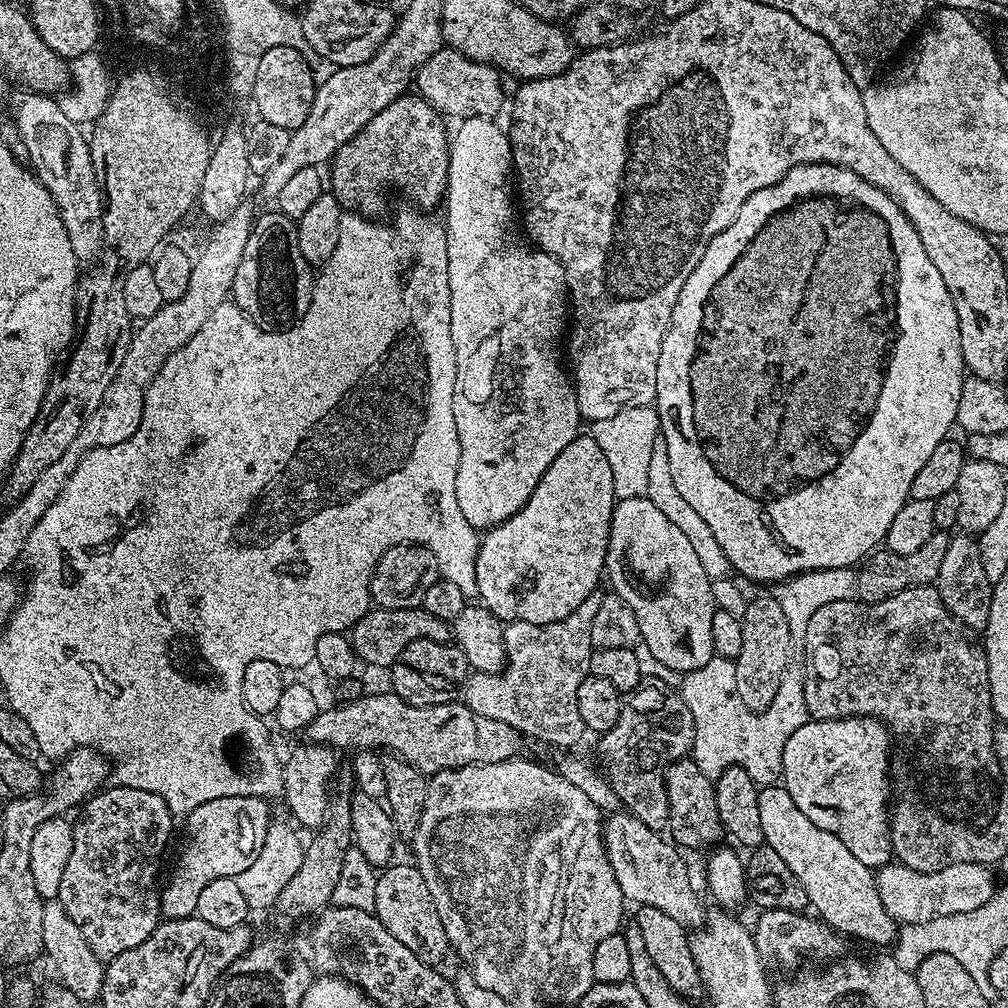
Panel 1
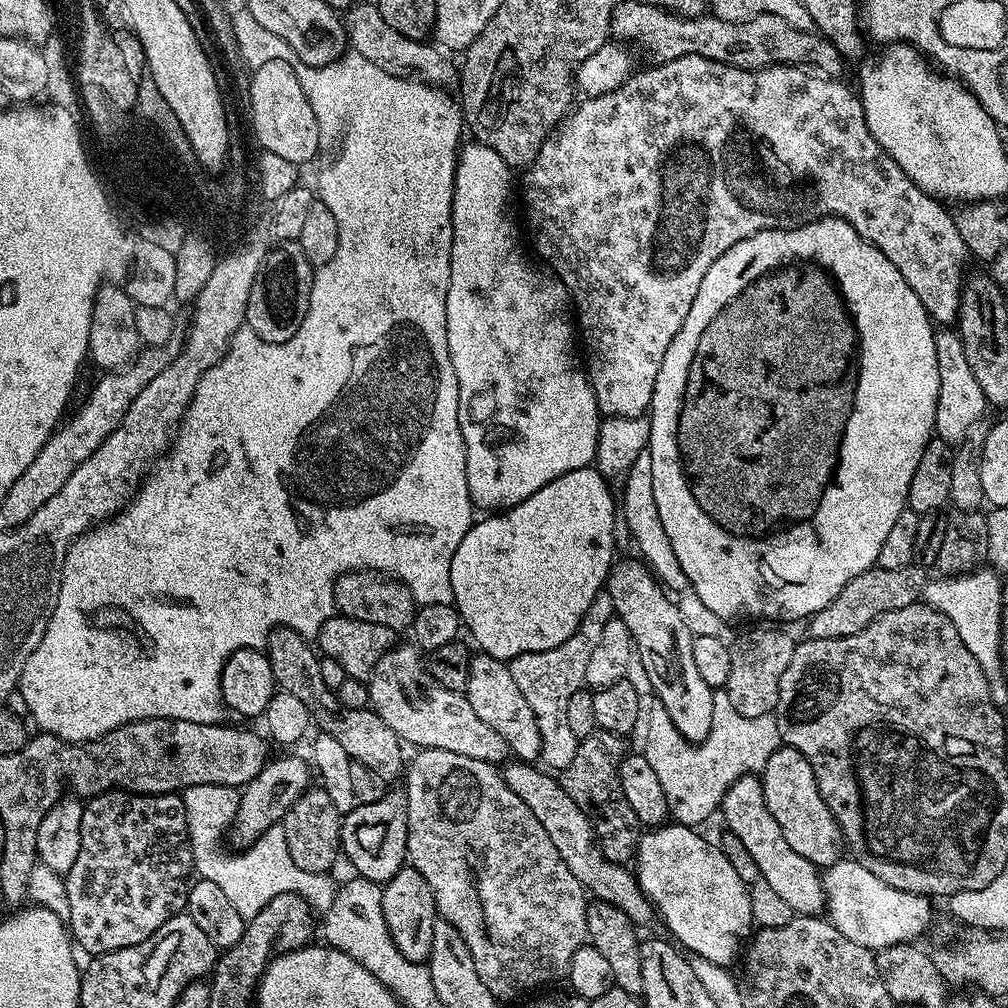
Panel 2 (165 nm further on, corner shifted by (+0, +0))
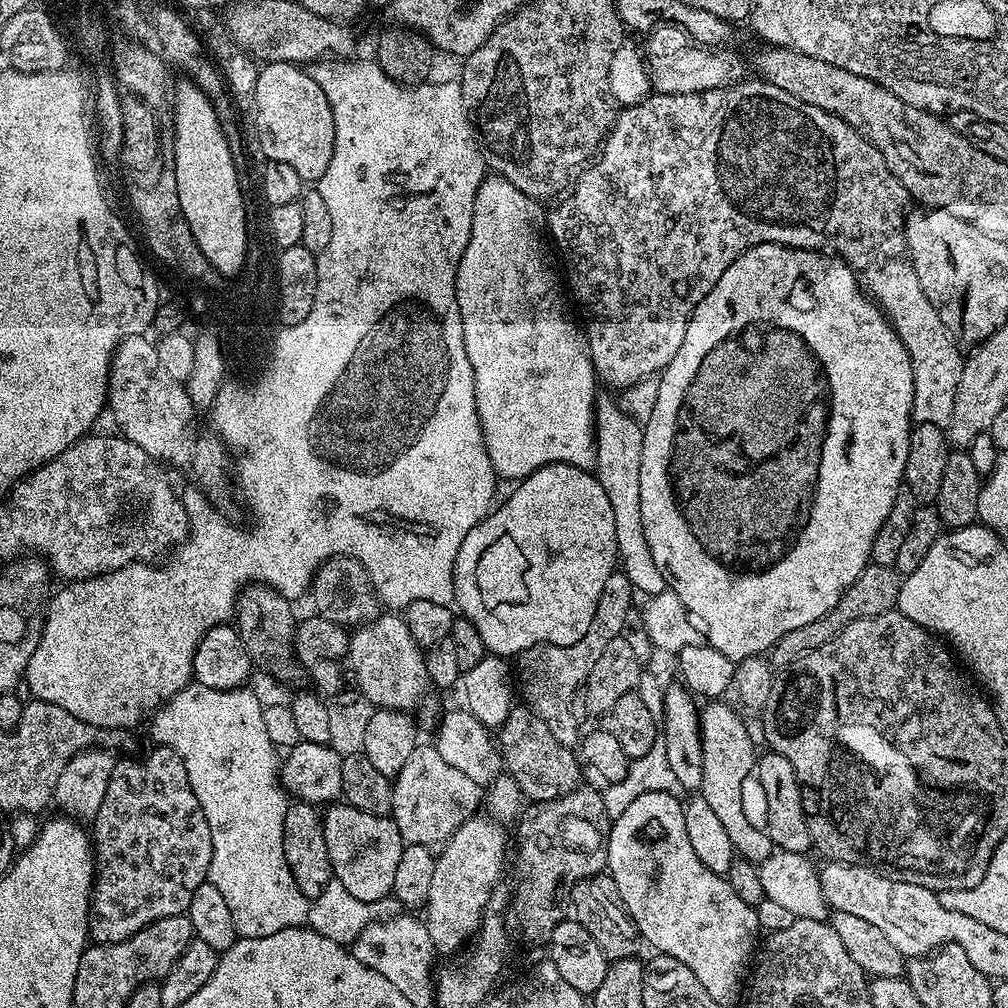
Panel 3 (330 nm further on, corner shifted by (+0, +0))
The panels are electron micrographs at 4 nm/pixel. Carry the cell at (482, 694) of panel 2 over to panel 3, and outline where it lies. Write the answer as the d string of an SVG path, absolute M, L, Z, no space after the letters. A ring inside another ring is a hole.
M513 707L506 722L499 725L498 732L500 732L498 747L503 767L507 775L514 778L521 793L529 801L557 800L570 794L575 788L581 787L580 768L582 769L582 764L577 753L571 748L562 746L562 743L554 738L546 722L536 716L529 707Z

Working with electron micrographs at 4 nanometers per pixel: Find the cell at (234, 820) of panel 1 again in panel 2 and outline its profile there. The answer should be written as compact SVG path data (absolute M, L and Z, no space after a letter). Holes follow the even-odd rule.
M296 756L271 759L249 784L244 785L239 793L240 800L235 801L236 815L230 820L232 836L240 846L253 844L263 832L277 827L290 810L290 806L294 806L296 799L310 787L310 764L307 759L304 760L299 760Z

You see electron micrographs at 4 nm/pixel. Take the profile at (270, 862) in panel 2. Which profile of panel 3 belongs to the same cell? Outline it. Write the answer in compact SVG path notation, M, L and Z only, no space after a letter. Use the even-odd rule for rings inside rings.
M190 682L178 694L163 701L157 708L152 720L152 736L160 746L171 746L184 760L190 786L206 814L212 839L212 861L208 867L208 880L218 886L230 914L234 917L237 937L266 938L266 934L278 934L278 930L311 926L323 936L329 936L334 942L345 946L362 934L366 925L384 917L397 915L398 905L395 899L382 899L374 904L367 904L354 898L335 878L328 884L322 902L317 908L311 908L309 897L304 896L296 885L294 874L284 857L282 846L282 826L284 815L290 803L290 797L280 783L281 761L276 760L278 748L272 744L266 734L263 721L265 705L251 692L251 687L234 690L210 690Z

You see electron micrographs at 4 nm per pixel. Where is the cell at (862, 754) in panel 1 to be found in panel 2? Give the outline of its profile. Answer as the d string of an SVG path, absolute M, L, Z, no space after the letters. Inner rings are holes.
M781 746L766 762L762 773L762 787L764 790L764 801L774 814L774 822L778 822L778 827L782 829L782 838L790 842L790 850L802 854L810 863L816 865L821 870L827 870L831 864L836 864L845 855L846 845L844 836L840 832L838 822L830 814L826 802L821 798L818 790L818 782L814 778L814 770L810 770L810 762L798 750Z

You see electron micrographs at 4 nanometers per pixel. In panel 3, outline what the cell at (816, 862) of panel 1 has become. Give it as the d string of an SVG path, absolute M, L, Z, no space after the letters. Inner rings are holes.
M708 702L703 705L700 712L700 741L702 742L702 782L698 789L699 795L706 798L706 803L714 810L714 814L720 820L720 823L732 843L732 851L737 857L748 860L749 863L758 866L774 850L772 839L768 837L767 831L760 828L744 813L744 779L753 775L758 751L752 745L752 736L748 733L748 728L744 725L744 720L728 704L724 702Z

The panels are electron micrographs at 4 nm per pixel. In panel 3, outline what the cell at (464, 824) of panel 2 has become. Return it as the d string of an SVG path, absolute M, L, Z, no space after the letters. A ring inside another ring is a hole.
M421 743L416 747L410 758L395 779L392 780L392 810L390 816L398 830L405 845L426 844L429 846L443 845L456 833L456 828L462 826L469 816L477 815L476 803L482 800L482 788L474 782L474 778L466 778L462 770L454 770L450 762L442 762L442 754L431 743Z

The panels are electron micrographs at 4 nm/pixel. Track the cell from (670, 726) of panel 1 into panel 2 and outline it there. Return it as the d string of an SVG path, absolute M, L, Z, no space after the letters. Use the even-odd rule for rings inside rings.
M597 730L583 737L577 746L577 753L559 773L560 785L570 799L582 809L592 821L595 835L605 853L612 858L631 857L638 843L638 821L634 810L624 800L620 785L620 762L626 755L625 741L613 732Z

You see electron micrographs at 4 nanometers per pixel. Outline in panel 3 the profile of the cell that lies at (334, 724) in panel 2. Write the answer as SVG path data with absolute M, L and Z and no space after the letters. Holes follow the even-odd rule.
M250 584L246 588L240 589L240 597L236 599L236 614L234 617L234 627L240 633L242 642L250 654L253 665L257 669L265 668L276 680L281 680L284 684L296 684L300 679L305 679L306 668L296 659L296 626L298 616L292 613L293 601L287 600L282 594L278 594L267 584Z

